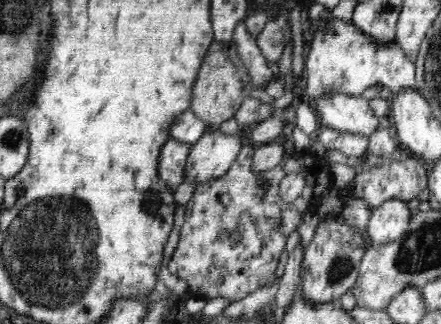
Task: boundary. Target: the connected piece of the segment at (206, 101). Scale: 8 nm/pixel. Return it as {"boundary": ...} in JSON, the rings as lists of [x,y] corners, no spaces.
{"boundary":[[[213,41],[200,65],[196,82],[192,87],[190,110],[200,117],[211,129],[218,129],[223,123],[234,117],[243,100],[251,95],[250,75],[236,53],[234,41]]]}

